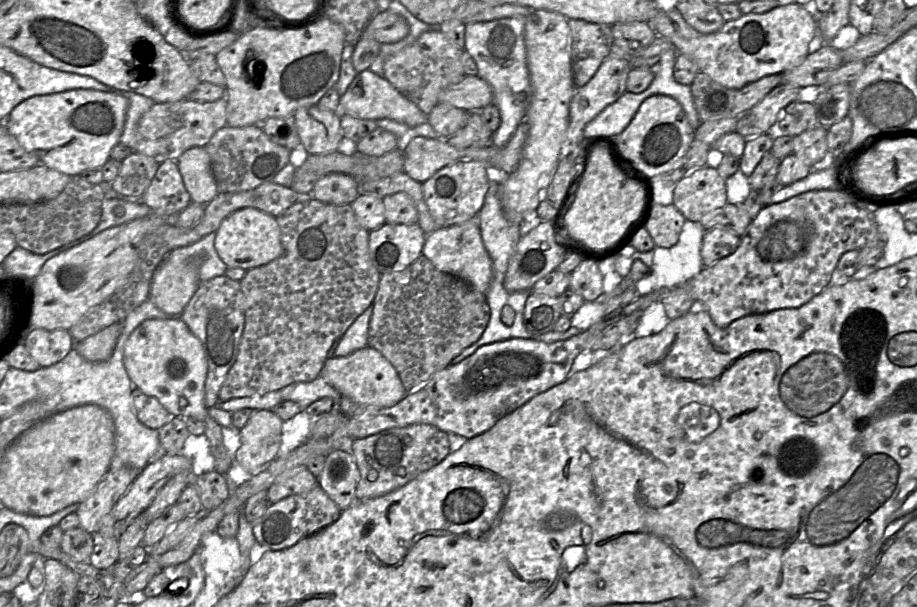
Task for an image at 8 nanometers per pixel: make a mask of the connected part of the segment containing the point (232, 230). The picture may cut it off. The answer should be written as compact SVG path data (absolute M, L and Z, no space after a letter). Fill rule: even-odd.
M255 208L237 210L215 232L214 248L228 268L250 270L270 263L282 254L281 230L274 216Z

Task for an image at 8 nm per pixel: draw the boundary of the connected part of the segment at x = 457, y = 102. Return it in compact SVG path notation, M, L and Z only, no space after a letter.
M465 76L438 95L439 103L451 104L467 112L480 111L493 103L491 86L478 76Z

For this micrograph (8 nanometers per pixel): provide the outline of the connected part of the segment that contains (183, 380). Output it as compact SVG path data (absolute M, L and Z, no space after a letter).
M179 317L143 321L133 330L125 343L123 362L133 386L139 388L144 394L156 398L170 414L178 417L193 417L204 422L204 434L210 442L211 452L215 458L215 471L225 475L232 464L235 463L231 446L232 437L235 437L237 430L222 428L209 415L208 408L205 405L205 381L208 371L206 354L202 343L190 331L184 321Z

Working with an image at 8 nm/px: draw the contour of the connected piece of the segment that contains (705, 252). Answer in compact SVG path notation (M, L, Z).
M723 228L706 231L701 246L703 266L712 266L720 259L731 255L737 250L740 242L741 236Z

